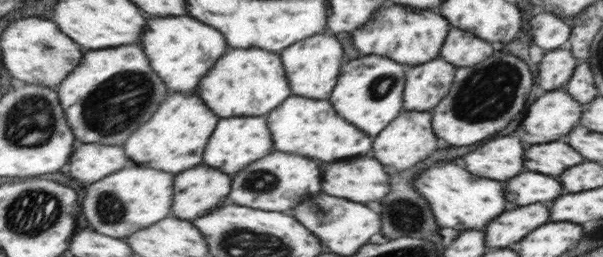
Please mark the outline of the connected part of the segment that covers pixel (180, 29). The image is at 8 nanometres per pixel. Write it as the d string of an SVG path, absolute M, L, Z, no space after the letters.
M172 16L172 18L152 18L152 28L148 28L148 36L144 36L144 48L154 60L156 72L164 76L166 84L178 92L196 92L208 72L220 62L228 52L226 36L210 24L188 16Z

